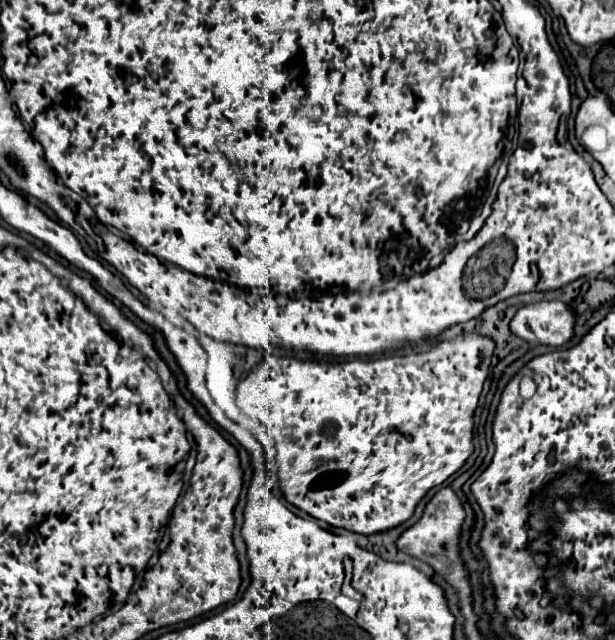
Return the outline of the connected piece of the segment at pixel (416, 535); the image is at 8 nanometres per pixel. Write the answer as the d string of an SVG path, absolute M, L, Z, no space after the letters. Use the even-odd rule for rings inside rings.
M441 488L441 490L427 502L427 506L425 506L421 518L419 518L413 526L409 526L409 528L397 538L397 542L395 542L395 546L397 546L401 552L405 552L405 554L409 554L409 556L413 556L413 558L417 558L417 560L429 564L437 574L441 574L441 576L459 592L459 602L461 602L461 606L463 606L463 604L471 604L471 598L469 598L471 588L469 588L469 582L467 582L467 572L465 572L465 568L463 568L463 562L461 562L459 550L457 550L459 530L461 530L463 518L465 518L465 512L463 512L461 502L459 502L459 498L455 496L455 492L453 492L451 488Z

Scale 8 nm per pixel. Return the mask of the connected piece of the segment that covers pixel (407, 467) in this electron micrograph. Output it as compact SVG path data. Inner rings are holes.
M463 334L459 338L453 338L449 342L441 342L433 348L429 348L427 352L417 352L417 354L411 354L411 356L389 356L389 358L377 358L377 360L367 360L367 358L355 358L355 360L347 360L347 362L317 362L317 360L297 360L297 358L275 358L275 356L269 356L265 362L261 362L239 386L237 386L237 410L239 410L239 416L233 420L229 420L240 423L242 427L249 430L253 437L263 446L263 450L266 455L267 470L270 473L277 474L279 476L279 486L281 486L281 492L285 496L285 500L293 506L297 506L299 510L311 514L313 518L317 520L323 520L331 526L337 526L337 528L347 528L351 532L359 532L359 534L375 534L375 532L381 532L381 530L387 530L387 528L393 528L393 526L399 526L401 522L409 520L417 502L429 492L429 488L433 486L439 486L443 484L451 474L455 474L463 464L465 460L469 458L469 454L473 452L473 444L471 444L471 436L473 436L473 412L477 408L477 402L479 402L479 394L483 390L483 382L487 378L487 372L489 372L489 358L493 354L493 348L495 348L495 342L489 340L489 338L483 338L483 336L477 336L477 334Z

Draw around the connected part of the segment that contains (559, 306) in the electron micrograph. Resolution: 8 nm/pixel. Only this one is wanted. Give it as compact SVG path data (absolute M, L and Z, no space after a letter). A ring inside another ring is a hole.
M553 300L519 308L509 330L529 344L561 346L573 336L573 322L575 318L569 306Z

